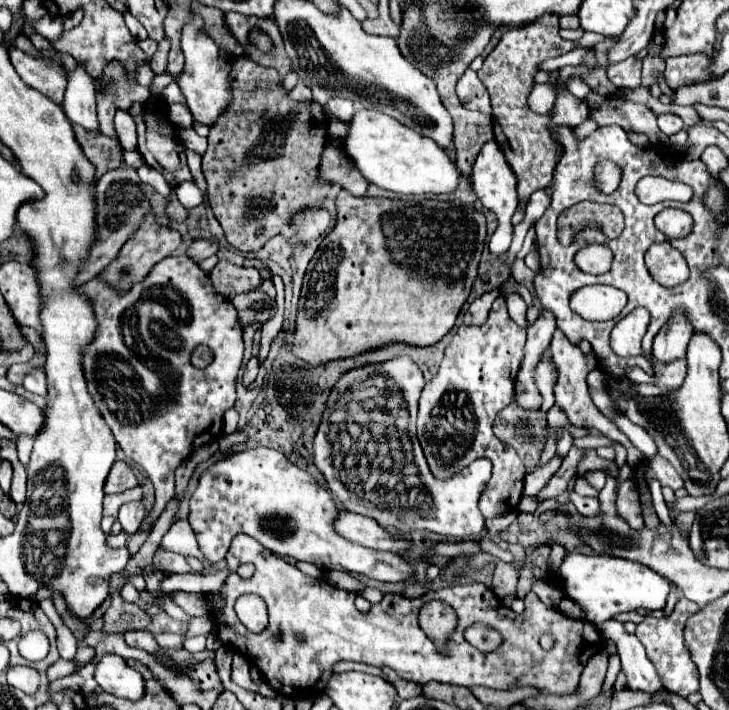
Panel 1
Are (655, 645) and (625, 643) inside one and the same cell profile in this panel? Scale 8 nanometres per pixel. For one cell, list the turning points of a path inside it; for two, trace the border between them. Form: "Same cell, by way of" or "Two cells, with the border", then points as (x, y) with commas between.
Two cells, with the border (636, 633), (640, 642), (644, 645), (646, 654), (659, 674), (665, 689)

